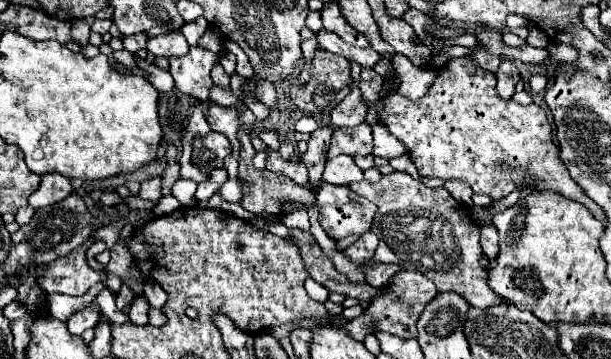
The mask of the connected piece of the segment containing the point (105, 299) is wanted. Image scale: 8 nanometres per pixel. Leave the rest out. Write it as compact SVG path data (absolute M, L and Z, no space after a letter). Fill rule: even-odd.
M105 288L96 297L96 302L99 304L101 312L114 324L127 322L129 320L128 315L118 310L114 301L116 299L115 295L109 292L109 289Z

